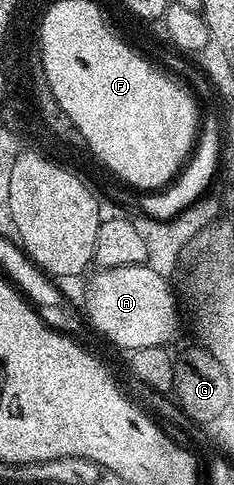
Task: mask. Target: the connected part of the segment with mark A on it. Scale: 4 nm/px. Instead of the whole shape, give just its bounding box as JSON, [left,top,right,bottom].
[82,264,179,352]

